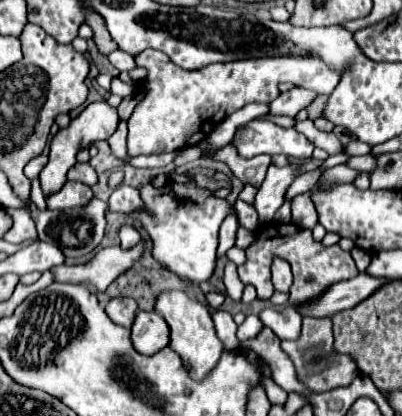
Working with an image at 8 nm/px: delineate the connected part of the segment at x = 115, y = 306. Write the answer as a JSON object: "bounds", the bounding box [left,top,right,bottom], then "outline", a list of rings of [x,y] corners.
{"bounds":[105,297,137,327],"outline":[[[115,297],[107,303],[105,311],[113,319],[113,323],[123,325],[123,327],[131,327],[135,313],[137,313],[137,301],[129,299],[129,297]]]}

